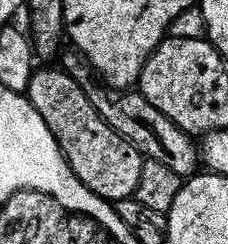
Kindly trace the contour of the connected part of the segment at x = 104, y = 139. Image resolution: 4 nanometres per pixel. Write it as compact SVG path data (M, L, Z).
M63 68L40 69L33 72L26 94L28 104L42 115L46 127L59 143L64 158L74 175L90 191L113 203L131 198L138 187L145 158L122 135L118 135L104 122L102 115L90 107L90 99L82 95L82 87Z

